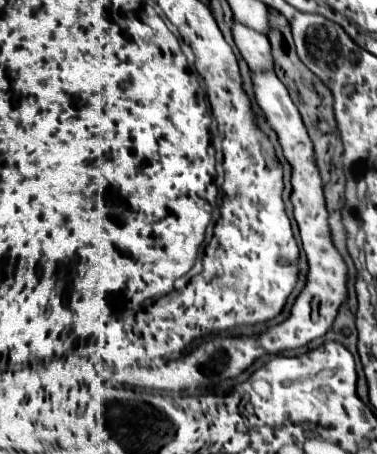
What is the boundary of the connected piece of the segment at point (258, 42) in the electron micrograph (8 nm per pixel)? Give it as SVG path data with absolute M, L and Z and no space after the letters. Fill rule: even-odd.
M235 20L231 26L235 46L239 48L241 56L253 70L273 70L273 58L271 58L271 46L267 38L251 28L245 28Z

